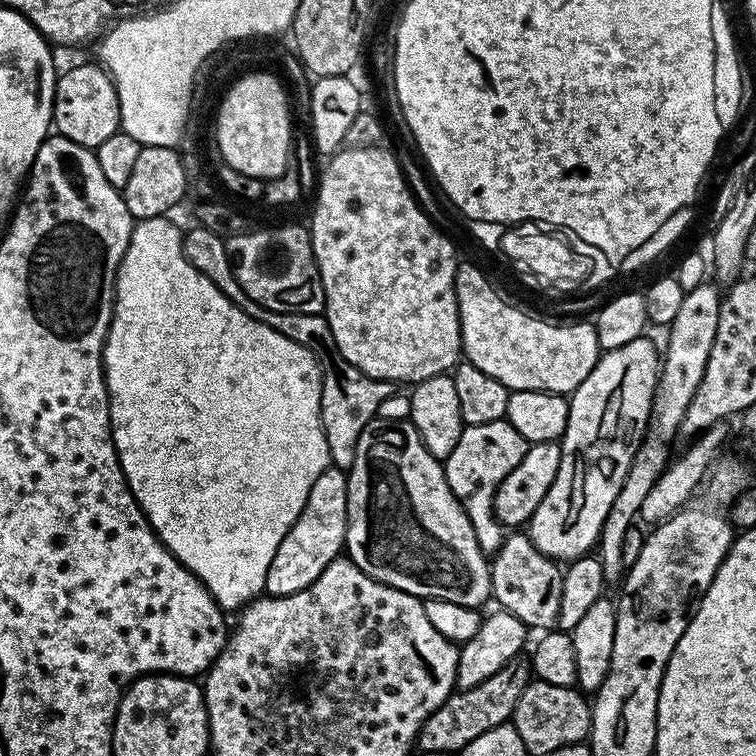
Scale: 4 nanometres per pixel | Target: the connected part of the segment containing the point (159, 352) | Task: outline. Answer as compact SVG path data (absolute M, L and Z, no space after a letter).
M155 216L141 220L133 227L132 237L126 254L116 271L116 303L112 306L112 321L108 327L108 337L104 343L104 381L108 387L108 409L112 423L112 441L122 466L122 474L144 512L150 526L156 531L158 539L171 550L174 558L186 566L210 590L210 594L225 610L243 609L244 605L255 600L264 592L266 570L274 562L274 553L282 546L282 538L294 526L318 474L328 467L328 447L326 434L320 417L320 399L322 398L322 378L320 361L306 346L286 338L278 330L250 318L206 274L202 274L188 261L184 253L182 228L172 218Z

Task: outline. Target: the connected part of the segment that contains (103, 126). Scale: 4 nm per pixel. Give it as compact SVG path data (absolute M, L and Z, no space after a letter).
M99 63L76 64L59 73L56 78L52 123L61 136L95 150L115 132L121 131L120 103L116 93L116 83Z

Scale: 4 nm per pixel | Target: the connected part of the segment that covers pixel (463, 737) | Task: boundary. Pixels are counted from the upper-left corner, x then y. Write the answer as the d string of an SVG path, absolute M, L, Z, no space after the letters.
M517 658L511 660L498 674L490 674L486 682L482 682L473 688L453 691L448 701L422 726L418 734L415 747L424 752L452 752L458 754L478 734L486 734L486 730L494 730L494 726L509 723L512 719L512 711L522 694L522 690L530 683L530 664L527 659Z

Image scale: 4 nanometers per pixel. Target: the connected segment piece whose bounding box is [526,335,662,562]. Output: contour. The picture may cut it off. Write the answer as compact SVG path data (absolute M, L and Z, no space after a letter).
M642 335L634 342L626 342L626 346L607 349L596 361L594 370L590 370L584 381L570 393L566 430L558 441L558 478L554 478L546 498L538 502L538 510L534 510L526 525L526 533L534 546L554 561L571 562L589 555L597 547L606 514L610 514L610 506L614 506L614 498L618 498L618 490L622 490L622 482L626 482L634 454L644 440L662 363L661 353L648 339L647 335Z

